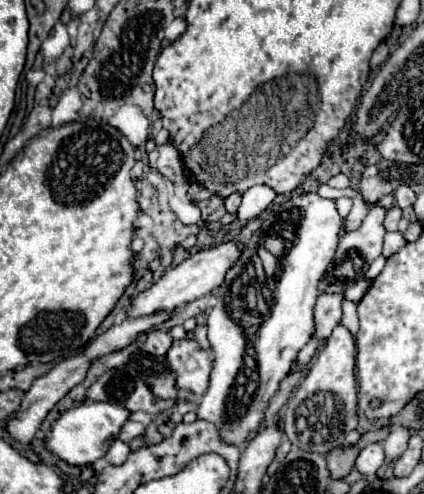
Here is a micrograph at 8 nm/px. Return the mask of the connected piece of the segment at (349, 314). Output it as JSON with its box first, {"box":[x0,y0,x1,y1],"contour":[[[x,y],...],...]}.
{"box":[341,302,359,336],"contour":[[[343,302],[343,320],[341,324],[355,336],[359,330],[359,322],[357,322],[357,306],[353,302]]]}

